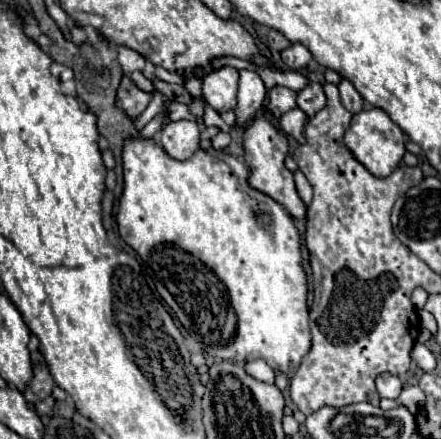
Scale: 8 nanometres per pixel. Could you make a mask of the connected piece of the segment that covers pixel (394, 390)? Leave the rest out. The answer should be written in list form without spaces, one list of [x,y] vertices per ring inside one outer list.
[[[383,374],[383,376],[377,378],[377,392],[379,392],[379,396],[395,400],[401,394],[401,390],[403,390],[403,384],[401,384],[401,380],[397,376]]]

